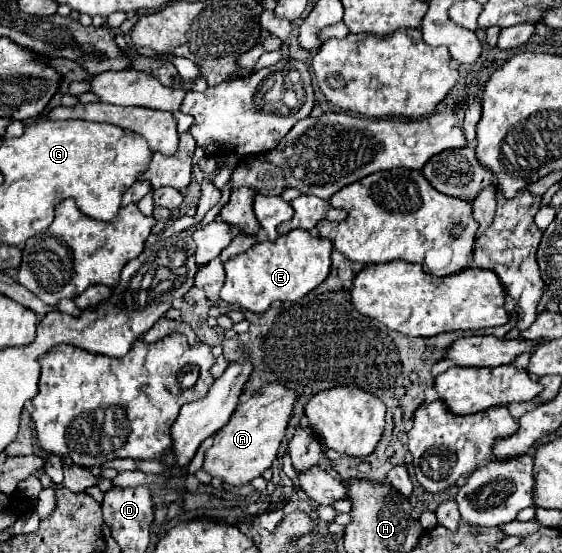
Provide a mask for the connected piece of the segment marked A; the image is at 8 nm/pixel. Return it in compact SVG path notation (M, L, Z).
M267 384L251 398L241 402L231 414L231 420L215 434L215 442L205 454L203 468L213 478L223 478L231 486L243 486L261 476L277 458L277 450L285 438L285 430L293 416L293 404L297 398L299 396L283 384Z

